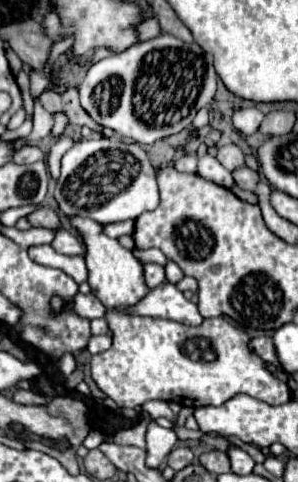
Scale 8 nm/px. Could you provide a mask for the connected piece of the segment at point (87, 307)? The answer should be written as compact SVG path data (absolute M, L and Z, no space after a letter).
M74 295L72 303L68 303L66 307L72 307L74 313L78 313L80 317L86 317L86 319L96 319L96 317L104 317L104 305L92 295Z

